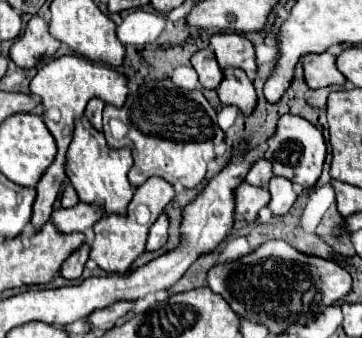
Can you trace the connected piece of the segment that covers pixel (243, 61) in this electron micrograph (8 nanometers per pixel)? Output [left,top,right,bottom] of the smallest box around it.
[211,33,255,71]

